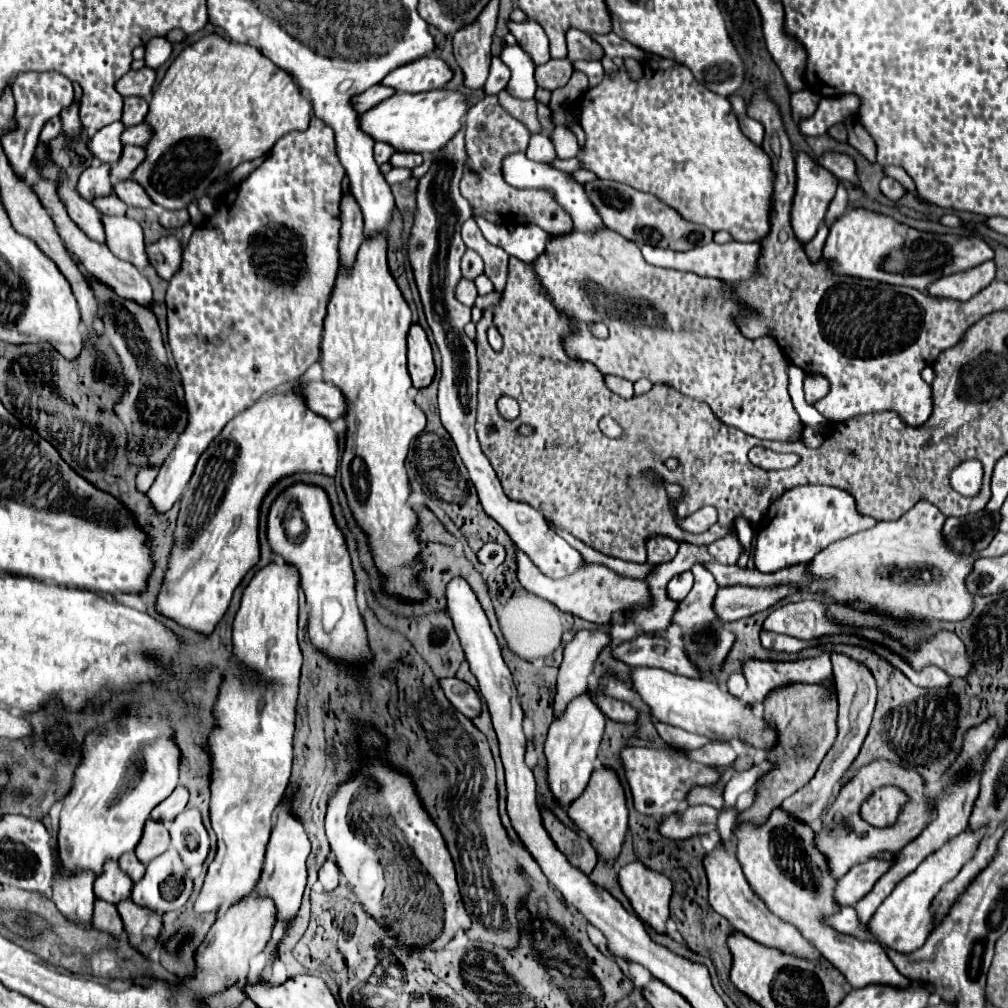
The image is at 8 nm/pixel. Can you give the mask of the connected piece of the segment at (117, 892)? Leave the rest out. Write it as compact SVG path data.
M112 861L108 869L104 869L104 877L98 877L94 881L96 899L112 903L112 905L118 905L120 901L128 899L130 891L132 891L132 881L126 873L120 873L116 861Z

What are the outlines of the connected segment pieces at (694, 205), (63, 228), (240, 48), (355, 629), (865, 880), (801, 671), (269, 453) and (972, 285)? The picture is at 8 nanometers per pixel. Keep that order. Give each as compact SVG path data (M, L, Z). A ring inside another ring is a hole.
M672 59L646 61L644 79L636 83L622 69L614 79L606 77L598 87L588 89L578 105L580 125L586 133L584 151L578 153L584 169L594 171L600 179L620 181L634 189L654 193L688 221L706 225L710 231L728 231L736 241L762 241L768 237L776 181L772 161L768 153L740 131L728 99L704 89L688 67Z
M38 177L36 181L32 181L32 185L34 185L34 189L36 189L36 193L38 193L40 201L42 201L42 205L52 211L52 217L54 217L54 221L56 221L56 227L58 227L58 231L60 231L60 237L66 241L68 249L72 249L72 253L80 259L82 267L84 267L90 275L94 275L98 281L102 281L104 285L108 285L110 289L114 289L116 295L136 299L136 301L140 301L140 305L148 305L148 307L150 307L150 303L152 303L152 287L150 287L150 283L148 283L146 279L142 279L140 271L138 271L132 263L120 261L116 255L112 255L106 245L88 239L88 237L70 221L70 217L68 217L68 213L66 213L66 209L64 209L64 205L62 205L62 201L58 199L58 193L56 193L56 187L54 187L52 181L44 181L42 177Z
M210 33L188 45L170 65L166 77L156 85L146 123L154 127L152 141L144 147L146 161L132 179L144 185L154 203L164 209L188 207L204 195L204 189L242 161L266 155L274 143L290 131L304 131L312 119L312 103L304 99L300 85L288 71L274 65L256 47L230 41L226 35Z
M302 481L290 485L272 501L266 525L272 551L276 551L286 563L298 565L300 585L310 603L310 641L334 659L352 663L368 661L372 653L366 645L366 629L356 603L352 559L346 537L336 525L330 497L324 487Z
M872 857L860 865L854 865L836 885L836 901L838 905L854 905L864 895L868 895L874 883L896 863L896 857Z
M812 657L796 661L762 661L744 659L742 671L748 681L748 691L756 703L762 703L770 689L784 683L822 683L830 679L832 665L830 657Z
M298 379L294 385L284 385L282 391L274 393L274 395L268 395L264 397L262 401L256 401L252 407L248 407L244 413L240 413L238 417L234 417L220 433L220 437L216 437L216 441L212 441L212 445L202 453L198 465L196 465L196 471L190 479L190 485L188 489L184 491L182 495L182 501L180 501L180 515L178 515L178 523L176 523L176 547L172 551L172 557L170 557L170 569L168 569L168 575L166 575L166 593L160 593L158 595L158 609L166 615L166 617L172 617L176 619L180 625L186 625L194 631L200 631L200 633L212 633L214 625L222 619L222 615L226 613L228 605L230 605L230 599L232 599L232 593L236 589L236 585L242 581L242 577L248 573L250 567L254 567L260 559L260 547L258 547L258 509L260 509L260 503L262 503L262 497L266 495L266 491L284 475L292 475L296 471L308 471L308 473L326 473L326 475L334 475L336 473L336 467L338 467L338 433L332 429L330 421L318 413L314 413L308 405L306 405L306 399L304 395L300 393L300 385L302 385L302 379Z
M986 261L984 265L978 265L976 269L968 269L964 273L954 273L954 275L942 277L940 281L930 285L928 293L934 297L968 301L972 295L976 295L980 289L984 289L988 283L992 283L992 279L996 277L994 269L996 269L996 263Z

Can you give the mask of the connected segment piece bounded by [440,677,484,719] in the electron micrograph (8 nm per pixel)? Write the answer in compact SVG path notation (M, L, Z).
M456 677L440 679L440 683L442 683L446 697L452 701L452 705L456 705L456 709L460 713L464 713L468 719L474 719L482 713L484 699L472 685L468 685L466 681L460 681Z

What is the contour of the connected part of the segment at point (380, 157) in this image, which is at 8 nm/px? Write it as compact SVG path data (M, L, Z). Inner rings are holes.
M378 143L376 145L376 149L374 149L374 157L376 157L376 163L378 165L382 165L382 163L388 163L390 161L390 157L396 153L396 149L392 147L392 145L388 145L388 143Z

